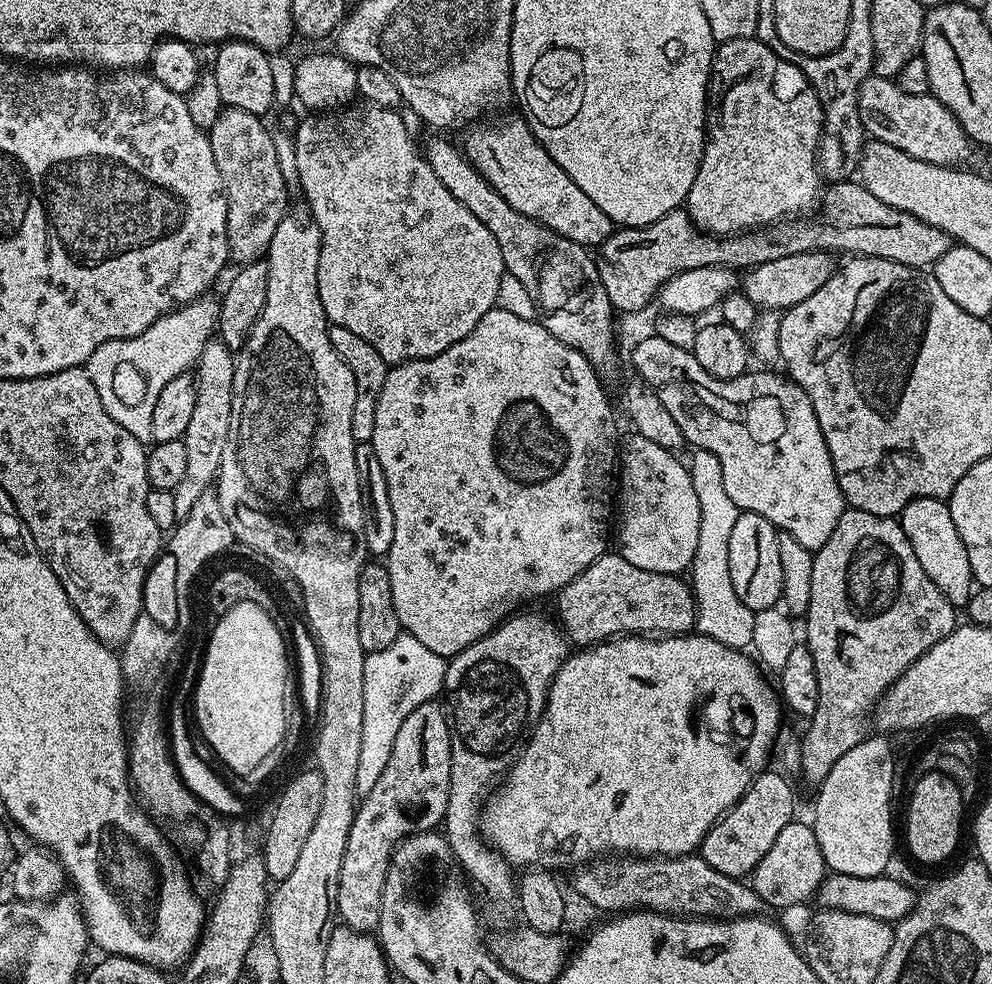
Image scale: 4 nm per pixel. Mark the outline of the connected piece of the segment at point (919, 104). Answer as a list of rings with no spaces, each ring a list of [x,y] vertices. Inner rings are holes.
[[[873,74],[862,82],[858,90],[858,114],[865,133],[871,139],[890,142],[890,146],[906,150],[910,158],[941,166],[964,166],[974,151],[973,142],[958,118],[954,118],[954,114],[950,114],[936,96],[906,94],[895,79],[887,76]]]

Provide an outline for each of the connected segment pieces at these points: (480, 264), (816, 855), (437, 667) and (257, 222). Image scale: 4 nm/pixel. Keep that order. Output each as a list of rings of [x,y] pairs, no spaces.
[[[353,102],[346,108],[337,108],[331,112],[308,114],[297,123],[294,133],[298,160],[298,173],[301,178],[300,192],[305,196],[306,207],[318,222],[320,231],[320,257],[318,258],[318,298],[322,298],[322,310],[328,316],[329,325],[346,326],[354,330],[358,338],[366,338],[389,366],[401,364],[407,360],[429,360],[434,354],[442,354],[454,342],[462,342],[478,322],[482,314],[497,307],[498,286],[506,275],[502,262],[502,249],[498,241],[446,186],[434,175],[434,170],[424,160],[423,151],[415,144],[413,133],[403,124],[401,113],[395,108],[383,108],[367,102]]]
[[[794,818],[782,829],[782,834],[778,834],[766,858],[758,862],[750,877],[750,887],[769,909],[796,908],[815,897],[825,875],[822,850],[818,847],[818,838],[811,823],[804,821],[803,824],[800,818]]]
[[[402,634],[394,638],[386,650],[369,652],[364,658],[362,678],[362,754],[358,754],[356,795],[363,798],[374,790],[374,782],[386,770],[390,750],[394,750],[394,738],[413,710],[418,710],[428,700],[436,700],[444,691],[444,679],[448,660],[434,654],[418,638]]]
[[[225,107],[218,122],[214,122],[208,132],[208,141],[214,150],[214,162],[218,162],[218,174],[222,174],[228,203],[228,255],[240,266],[259,261],[267,253],[270,238],[274,238],[278,222],[282,222],[290,207],[290,193],[279,170],[273,133],[264,123],[261,117],[246,110]]]

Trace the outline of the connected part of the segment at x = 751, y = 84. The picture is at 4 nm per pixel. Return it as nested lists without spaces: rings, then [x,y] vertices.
[[[755,38],[750,40],[725,40],[717,47],[712,57],[712,74],[708,78],[708,114],[706,117],[706,135],[704,137],[704,153],[702,154],[702,162],[698,166],[698,178],[694,178],[694,186],[690,186],[690,194],[686,201],[686,211],[688,217],[696,223],[703,232],[711,232],[714,236],[735,236],[737,232],[750,232],[753,230],[763,229],[769,224],[777,223],[785,218],[796,218],[801,214],[808,214],[813,211],[812,207],[817,207],[818,201],[822,196],[822,173],[818,163],[818,153],[820,151],[820,135],[824,129],[824,107],[820,104],[820,99],[815,90],[812,89],[812,83],[806,78],[803,67],[799,63],[787,64],[782,57],[779,56],[776,48],[771,48],[762,43],[761,40]]]

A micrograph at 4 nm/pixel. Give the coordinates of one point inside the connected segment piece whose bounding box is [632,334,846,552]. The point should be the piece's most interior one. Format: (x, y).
(761, 427)

